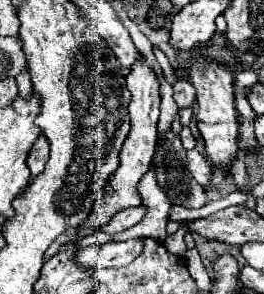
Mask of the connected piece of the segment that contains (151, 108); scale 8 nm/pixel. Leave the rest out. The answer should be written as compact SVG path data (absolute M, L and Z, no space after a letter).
M142 54L138 56L138 62L134 62L134 70L130 70L130 74L126 76L126 86L132 94L132 100L130 100L130 106L128 106L130 132L128 132L126 142L120 150L120 166L108 182L110 194L104 194L96 202L96 206L90 214L90 220L86 222L86 230L84 230L86 236L100 230L118 210L124 210L124 208L130 208L130 206L140 206L140 194L138 194L136 186L138 186L140 178L146 174L146 170L150 168L150 160L154 156L154 146L156 146L156 140L158 140L156 122L158 122L158 108L160 108L160 82L158 82L156 72L152 70L152 66L146 62L146 58Z

